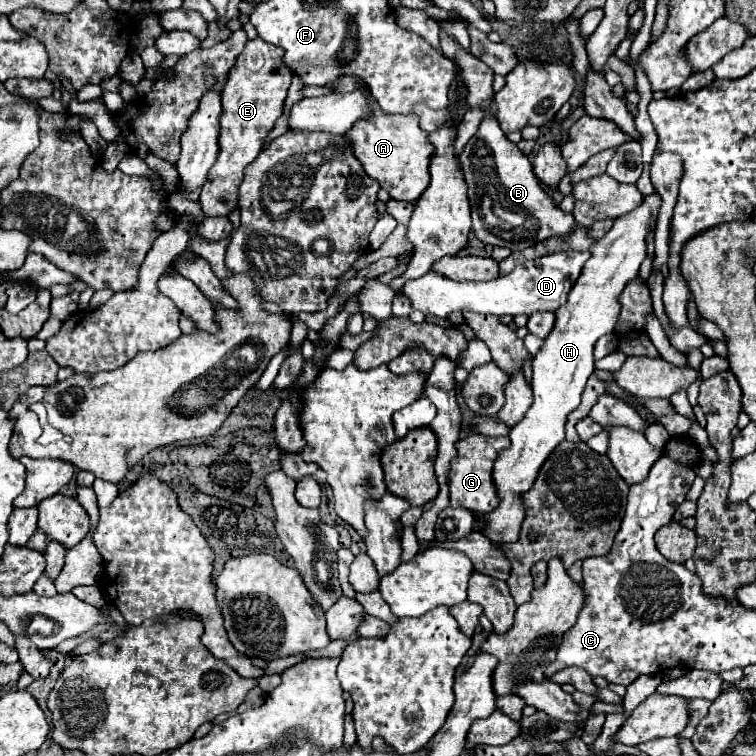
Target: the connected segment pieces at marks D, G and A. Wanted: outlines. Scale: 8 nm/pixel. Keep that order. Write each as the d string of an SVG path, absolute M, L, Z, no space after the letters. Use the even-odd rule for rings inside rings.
M566 251L566 253L550 253L538 259L524 261L514 267L510 275L498 277L486 283L474 281L452 281L440 273L426 273L424 277L412 279L402 287L402 293L410 297L412 307L420 309L422 313L432 313L436 317L448 317L452 311L476 311L476 313L492 313L492 315L518 315L526 313L532 315L536 311L556 311L560 305L566 303L568 291L580 277L584 263L588 261L590 253L584 251Z
M468 435L456 443L456 457L450 461L448 471L448 485L450 485L450 507L466 507L468 511L490 513L498 507L498 495L492 481L492 467L502 449L510 445L508 437L482 437L482 435Z
M372 99L370 107L374 109L370 121L358 121L346 137L352 141L354 155L364 165L364 171L386 189L392 199L414 203L424 193L430 183L430 157L434 147L428 141L428 135L420 129L416 115L388 115L382 113L380 105Z

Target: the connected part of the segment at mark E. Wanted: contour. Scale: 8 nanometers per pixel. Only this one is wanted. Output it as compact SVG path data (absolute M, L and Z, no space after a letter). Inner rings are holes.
M262 39L246 43L238 55L236 65L230 69L228 83L222 91L222 117L220 117L220 153L216 163L210 167L208 181L200 195L200 205L206 217L228 217L238 209L238 187L244 177L244 169L264 149L266 135L274 129L276 119L282 115L284 99L290 87L290 71L282 65L282 49ZM262 57L262 67L260 67Z

